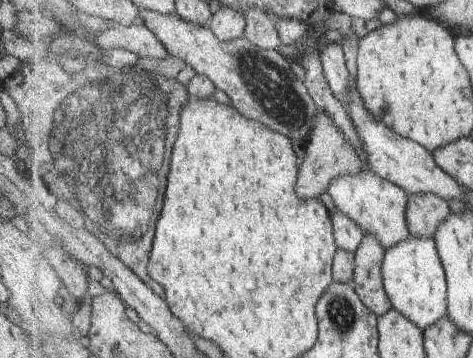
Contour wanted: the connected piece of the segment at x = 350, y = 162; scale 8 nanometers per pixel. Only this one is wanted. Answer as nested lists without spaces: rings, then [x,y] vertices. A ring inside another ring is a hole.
[[[327,112],[321,113],[315,119],[314,127],[304,142],[304,148],[305,156],[300,164],[299,182],[297,183],[298,195],[303,199],[314,199],[323,190],[327,191],[329,183],[341,173],[347,171],[356,173],[364,168],[362,156]]]

